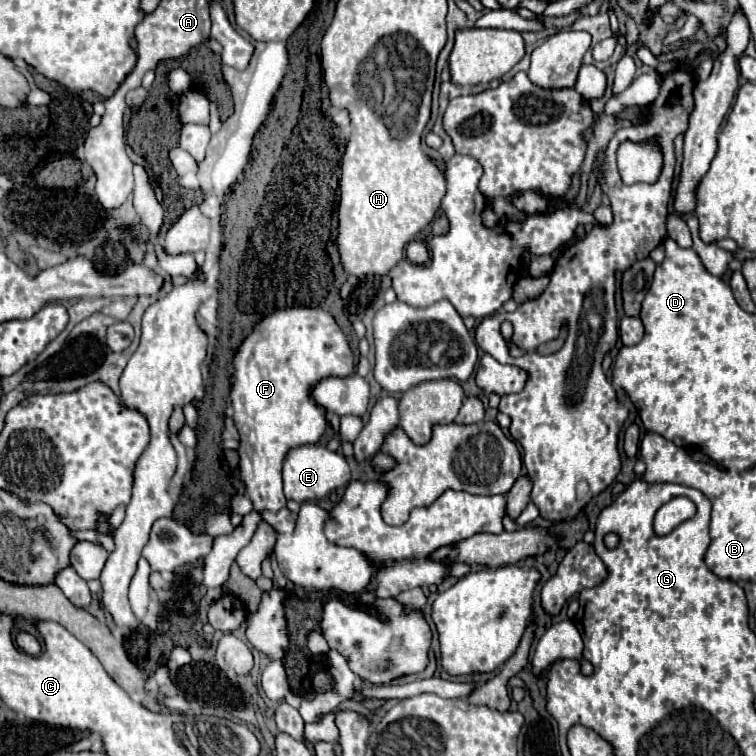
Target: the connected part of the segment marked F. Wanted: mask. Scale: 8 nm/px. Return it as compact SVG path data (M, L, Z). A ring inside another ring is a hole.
M290 307L266 315L254 331L244 339L234 357L234 383L230 403L234 409L234 423L240 431L240 479L256 511L280 511L286 507L282 493L282 461L292 447L318 443L326 429L326 415L310 397L310 387L326 377L348 377L354 373L354 357L346 335L334 317L322 309Z

